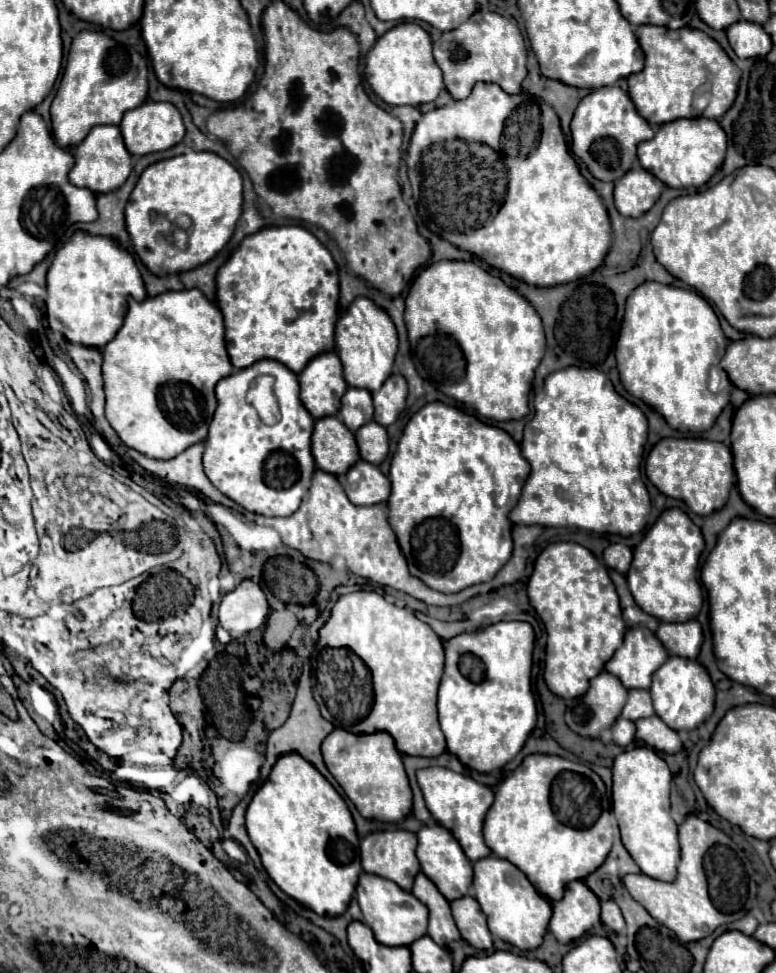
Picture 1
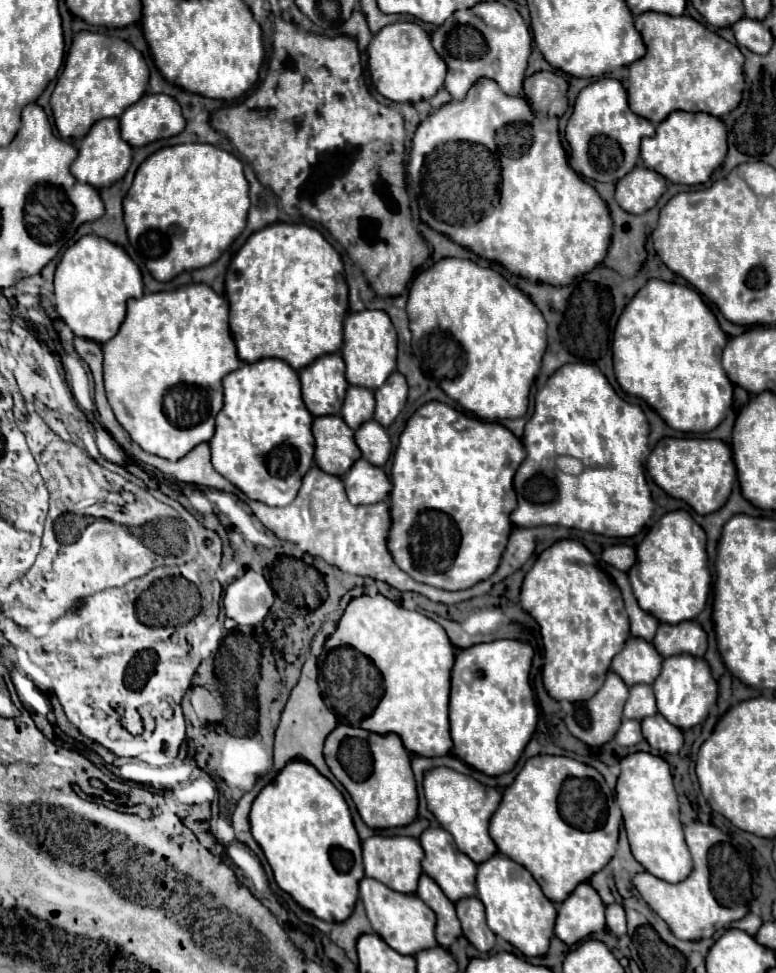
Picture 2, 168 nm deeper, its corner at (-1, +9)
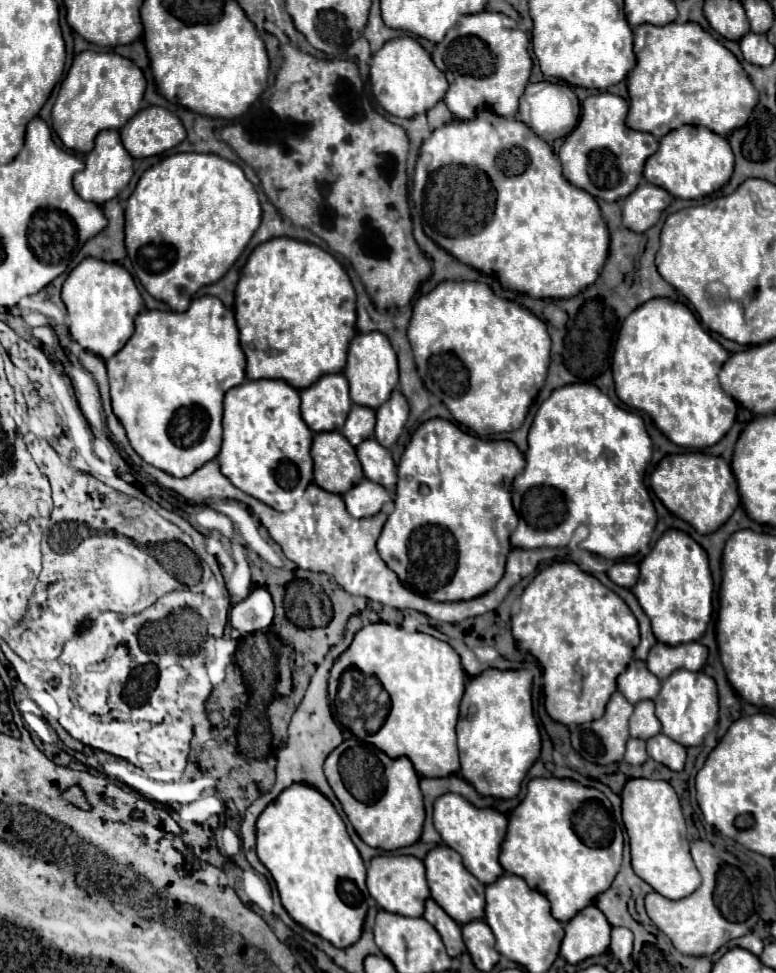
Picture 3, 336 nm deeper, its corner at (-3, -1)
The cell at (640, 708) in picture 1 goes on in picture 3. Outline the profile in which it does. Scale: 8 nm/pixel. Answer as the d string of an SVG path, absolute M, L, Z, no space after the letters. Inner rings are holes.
M640 701L634 707L634 713L630 717L630 737L646 741L652 735L658 735L660 729L662 729L662 725L654 715L654 703L652 701Z

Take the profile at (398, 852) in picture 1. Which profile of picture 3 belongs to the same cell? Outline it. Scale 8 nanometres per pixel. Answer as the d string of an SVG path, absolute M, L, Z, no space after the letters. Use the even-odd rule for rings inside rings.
M374 857L368 867L366 877L368 891L372 899L378 903L380 909L404 917L422 917L424 913L424 901L430 897L430 889L426 883L424 863L416 857Z

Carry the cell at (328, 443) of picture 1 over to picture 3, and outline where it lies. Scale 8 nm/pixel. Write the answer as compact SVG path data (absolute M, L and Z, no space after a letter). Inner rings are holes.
M338 431L316 433L312 441L314 483L328 493L344 495L364 479L354 447Z

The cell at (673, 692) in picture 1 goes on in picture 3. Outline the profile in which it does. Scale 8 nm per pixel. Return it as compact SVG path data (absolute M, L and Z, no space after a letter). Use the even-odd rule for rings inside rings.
M680 669L672 673L666 681L662 681L662 691L654 703L656 703L656 717L662 723L662 733L684 747L700 745L704 741L704 735L710 733L718 723L716 683L702 671L690 673Z

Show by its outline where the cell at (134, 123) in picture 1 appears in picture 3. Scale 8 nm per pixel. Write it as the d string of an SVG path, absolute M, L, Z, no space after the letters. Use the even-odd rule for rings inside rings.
M146 107L120 129L120 137L132 157L152 157L182 143L186 129L168 109Z

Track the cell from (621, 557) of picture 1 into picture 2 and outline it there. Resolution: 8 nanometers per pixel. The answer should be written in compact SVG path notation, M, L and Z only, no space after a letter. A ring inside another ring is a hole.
M610 545L602 553L602 561L620 571L628 571L636 561L636 551L628 545Z

